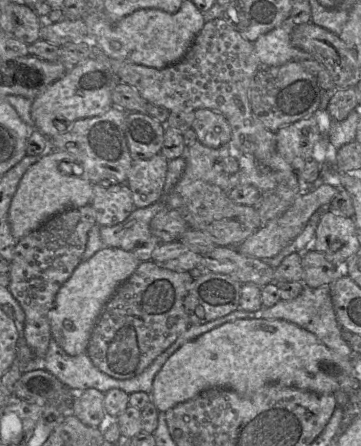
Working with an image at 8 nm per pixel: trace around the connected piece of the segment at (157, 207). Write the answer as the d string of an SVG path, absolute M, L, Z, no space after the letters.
M164 199L144 207L135 208L126 220L115 226L101 226L100 237L105 247L132 251L139 242L150 236L150 222L160 211L166 208Z

